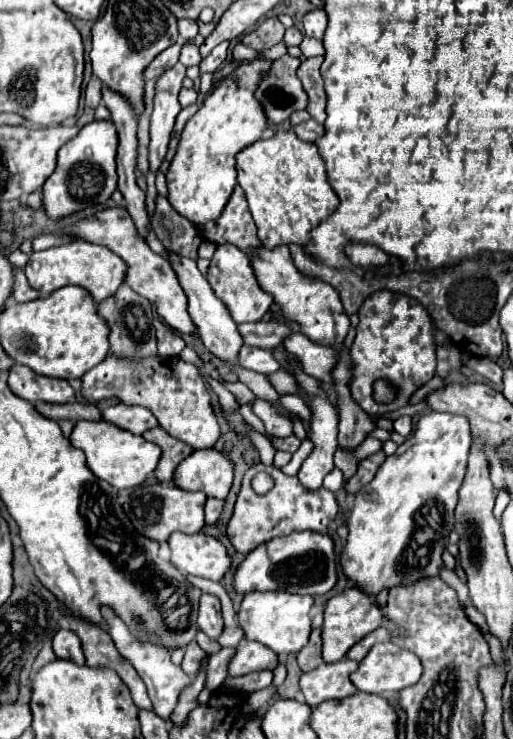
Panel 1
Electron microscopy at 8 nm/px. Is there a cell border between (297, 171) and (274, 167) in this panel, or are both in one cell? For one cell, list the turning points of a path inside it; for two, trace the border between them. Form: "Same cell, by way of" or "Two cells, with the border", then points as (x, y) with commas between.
Same cell, by way of (284, 153), (274, 164)

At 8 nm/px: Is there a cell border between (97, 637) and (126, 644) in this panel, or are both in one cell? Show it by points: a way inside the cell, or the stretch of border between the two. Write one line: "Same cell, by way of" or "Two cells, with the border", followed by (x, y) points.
Two cells, with the border (105, 628), (111, 635), (121, 656), (131, 662), (137, 674), (143, 679), (154, 711)

